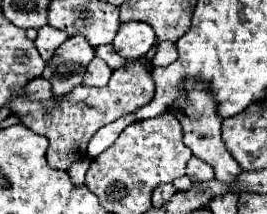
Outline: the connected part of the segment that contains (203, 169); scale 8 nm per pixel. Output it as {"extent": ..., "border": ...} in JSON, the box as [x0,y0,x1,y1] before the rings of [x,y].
{"extent":[187,157,215,183],"border":[[[193,157],[193,159],[187,163],[187,177],[189,177],[191,181],[199,181],[199,183],[203,183],[203,181],[213,181],[213,179],[215,179],[213,169],[211,169],[207,163],[203,163],[201,159],[197,159],[197,157]]]}

